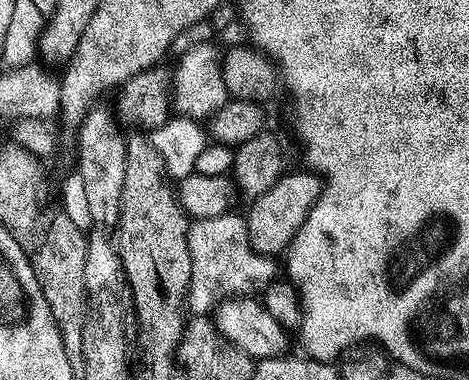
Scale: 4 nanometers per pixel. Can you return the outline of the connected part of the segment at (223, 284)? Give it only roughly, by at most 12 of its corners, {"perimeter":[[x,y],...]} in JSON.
{"perimeter":[[237,211],[189,227],[187,309],[257,295],[278,276]]}

